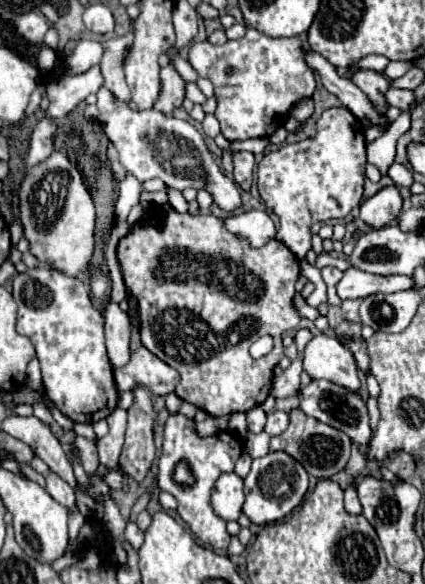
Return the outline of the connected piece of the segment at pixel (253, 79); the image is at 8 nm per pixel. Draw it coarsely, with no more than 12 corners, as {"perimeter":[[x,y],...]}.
{"perimeter":[[298,37],[192,43],[228,141],[270,137],[312,97]]}

